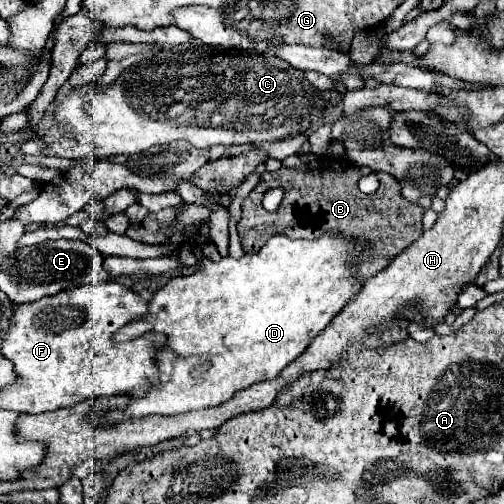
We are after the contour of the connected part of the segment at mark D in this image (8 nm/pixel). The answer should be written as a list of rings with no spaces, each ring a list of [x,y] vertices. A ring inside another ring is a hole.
[[[329,233],[329,235],[323,235],[321,239],[313,239],[313,241],[307,241],[307,239],[289,239],[285,235],[273,235],[263,247],[259,253],[255,255],[245,255],[241,259],[233,259],[233,257],[225,257],[221,259],[219,263],[213,263],[209,259],[203,259],[203,265],[199,271],[191,273],[191,275],[183,275],[183,277],[175,277],[175,279],[169,279],[167,285],[163,285],[155,295],[153,299],[149,301],[149,307],[147,307],[147,315],[137,319],[137,321],[131,321],[127,323],[125,327],[121,327],[113,339],[117,343],[123,343],[123,341],[131,341],[131,339],[137,339],[145,333],[163,333],[167,337],[165,345],[159,347],[157,355],[155,355],[155,361],[157,361],[157,369],[159,369],[159,387],[157,385],[151,385],[151,389],[147,391],[145,397],[131,397],[131,401],[127,403],[125,411],[111,411],[107,413],[107,419],[105,423],[113,425],[121,419],[127,419],[127,417],[147,417],[147,415],[179,415],[179,413],[187,413],[187,411],[193,411],[193,409],[205,409],[205,407],[217,407],[221,403],[225,403],[227,399],[231,399],[239,389],[247,389],[251,387],[253,383],[259,383],[259,381],[269,381],[269,379],[275,379],[279,375],[279,371],[283,371],[293,359],[297,359],[305,349],[307,345],[317,337],[317,333],[321,333],[329,321],[345,307],[345,303],[353,297],[355,293],[355,275],[347,269],[347,263],[353,261],[351,255],[345,255],[347,251],[347,241],[343,235],[337,235],[337,233]]]

